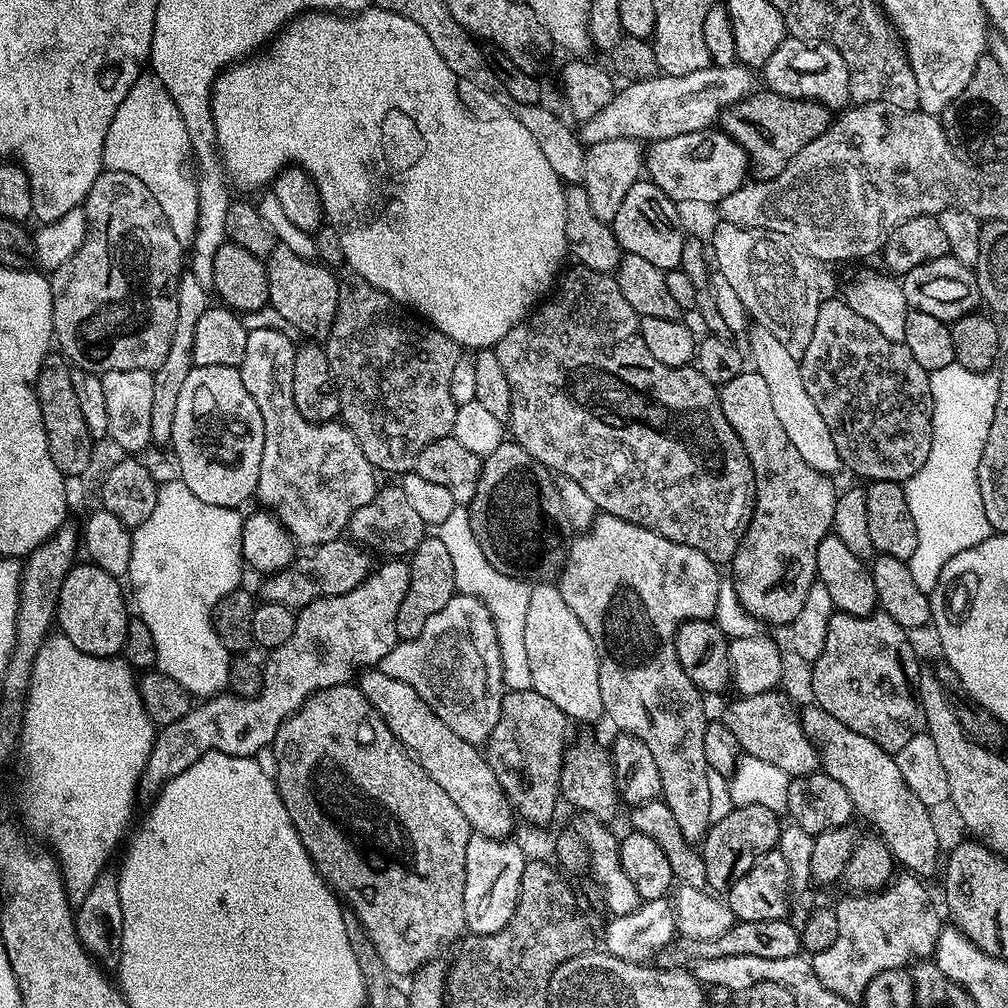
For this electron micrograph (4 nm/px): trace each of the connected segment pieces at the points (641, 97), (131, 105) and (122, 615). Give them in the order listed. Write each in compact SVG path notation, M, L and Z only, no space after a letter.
M737 62L725 68L709 66L681 76L657 74L649 80L625 83L625 88L621 87L613 94L594 118L579 125L580 143L587 146L610 142L610 138L651 142L713 127L725 110L752 95L752 76L753 69Z
M153 72L141 73L111 120L101 158L107 171L132 174L154 194L170 230L186 246L195 238L198 220L198 188L195 177L186 173L190 155L188 132L180 110Z
M91 562L73 563L72 569L62 582L62 590L56 603L56 619L59 631L78 650L95 656L119 657L124 650L126 630L130 613L124 605L124 592L120 589L121 581L106 574L97 564Z

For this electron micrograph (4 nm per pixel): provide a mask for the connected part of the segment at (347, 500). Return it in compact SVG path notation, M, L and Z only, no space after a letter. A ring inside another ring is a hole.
M254 329L246 338L246 358L240 363L240 377L250 390L250 398L258 402L264 423L264 445L262 446L262 466L258 474L255 495L265 509L279 520L291 534L297 545L315 546L331 540L339 540L345 535L350 518L358 506L366 506L378 491L378 473L362 454L362 446L343 422L311 424L302 418L298 406L294 406L294 354L297 345L278 330Z

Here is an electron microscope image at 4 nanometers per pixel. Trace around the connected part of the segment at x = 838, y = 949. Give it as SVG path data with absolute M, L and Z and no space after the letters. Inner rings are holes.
M900 875L887 885L886 890L875 894L848 894L852 896L834 904L838 938L834 938L834 946L811 957L814 974L822 978L826 990L834 990L834 994L847 1000L859 1001L874 974L882 974L891 968L903 969L935 953L942 921L924 885L927 883L918 876Z

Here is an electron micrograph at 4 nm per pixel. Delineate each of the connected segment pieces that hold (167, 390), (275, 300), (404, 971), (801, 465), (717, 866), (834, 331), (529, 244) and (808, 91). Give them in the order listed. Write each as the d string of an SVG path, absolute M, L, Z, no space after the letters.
M185 271L178 282L178 326L174 326L174 338L170 342L170 351L162 366L152 373L154 378L154 399L150 414L150 430L152 431L152 444L171 445L172 431L174 430L174 410L178 406L178 393L186 382L186 374L194 367L192 355L194 354L194 330L198 330L198 321L210 306L209 289L204 288L191 271Z
M277 244L266 260L269 305L296 326L301 337L312 342L327 341L338 306L336 284L328 281L327 270L319 268L319 263L313 260L298 258L298 254L294 254L294 250L285 244Z
M355 683L330 686L309 696L307 702L293 716L289 716L280 723L278 734L270 745L271 752L272 760L276 763L276 772L274 771L276 788L280 791L280 797L286 806L286 814L290 814L290 822L298 830L298 838L302 838L302 846L306 846L306 854L314 862L314 866L320 872L320 877L326 881L328 887L357 916L358 922L365 928L366 934L374 944L374 949L378 950L378 955L386 964L387 969L395 973L397 977L411 977L423 964L429 964L437 959L441 955L440 951L448 943L451 945L461 939L466 928L464 922L466 842L470 842L474 831L467 824L465 815L454 806L453 799L430 778L430 774L396 740L394 734L387 728L386 722Z
M746 370L719 385L718 391L722 414L734 426L734 434L742 438L756 479L750 519L730 562L731 579L740 605L757 621L788 626L801 613L810 586L817 583L818 546L832 532L838 488L832 485L831 475L814 470L794 450L778 414L774 414L762 374Z
M742 804L730 810L713 823L700 844L708 888L716 894L727 893L728 888L742 878L762 854L777 847L782 827L781 821L778 822L779 815L766 806Z
M824 298L820 302L818 322L814 322L814 338L810 338L810 346L806 346L804 355L799 357L799 362L802 370L802 383L806 385L806 394L810 394L810 398L814 398L814 406L818 406L818 414L822 414L826 426L830 426L832 437L834 438L834 446L838 450L841 465L845 469L849 468L854 475L861 476L864 482L873 480L906 482L918 470L922 470L922 466L930 454L930 442L932 441L930 378L928 377L928 371L922 366L918 366L918 361L915 360L914 354L910 354L910 350L904 343L890 342L890 338L885 338L871 322L866 322L866 318L862 318L862 314L854 314L854 310L848 305L847 300L843 298L828 300L828 298Z
M369 6L364 11L355 14L337 14L332 10L313 10L291 19L276 33L274 39L267 47L237 63L232 63L220 73L212 86L211 101L219 157L224 163L227 179L233 185L236 183L240 188L260 188L264 184L265 187L271 185L272 181L285 168L289 166L303 168L305 172L312 175L314 182L318 186L320 197L324 203L324 214L327 223L329 225L332 223L332 228L336 231L337 238L340 239L340 248L344 251L344 260L352 267L349 269L355 275L366 278L366 282L370 282L370 286L390 294L390 298L394 298L399 304L403 304L405 309L414 310L417 317L423 318L433 328L449 336L452 341L460 345L461 349L479 350L492 348L496 345L514 325L519 324L529 312L533 311L541 303L542 298L549 295L550 289L557 283L558 277L565 267L564 259L568 260L570 256L566 240L565 185L558 178L558 174L554 174L554 169L550 167L550 162L546 162L546 157L542 154L541 147L538 146L538 142L534 142L534 134L530 134L530 130L526 130L526 126L522 126L522 122L518 122L515 115L508 114L505 120L479 120L478 117L471 116L468 113L467 106L460 101L460 92L456 87L458 87L456 75L452 73L450 66L446 66L442 54L438 54L438 50L434 50L434 42L430 42L426 30L422 30L422 26L418 26L418 22L410 22L410 18L406 18L402 12L391 12L385 8Z
M788 36L770 54L770 62L762 69L767 91L777 92L795 100L816 100L830 110L840 110L849 103L852 80L848 77L848 67L829 44L799 40L796 36Z

